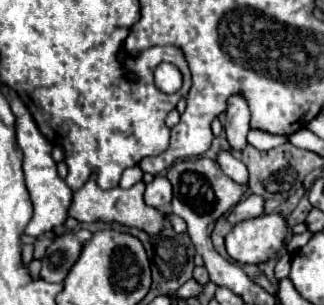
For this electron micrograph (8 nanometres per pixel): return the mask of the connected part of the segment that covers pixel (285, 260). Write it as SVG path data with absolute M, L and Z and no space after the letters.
M284 252L276 263L274 273L276 278L280 281L281 279L288 277L291 267L291 255Z

